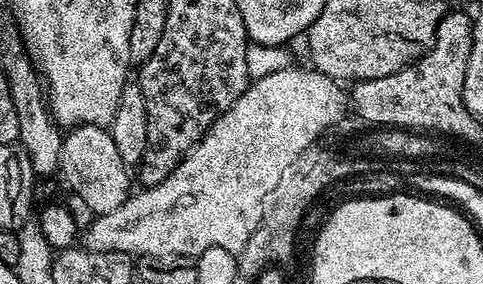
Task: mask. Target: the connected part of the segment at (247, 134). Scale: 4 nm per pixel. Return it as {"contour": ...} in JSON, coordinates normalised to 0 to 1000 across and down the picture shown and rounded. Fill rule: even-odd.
{"contour":[[[598,232],[584,246],[567,246],[567,261],[551,261],[549,268],[532,268],[513,299],[513,313],[505,320],[491,352],[466,387],[466,394],[445,423],[437,444],[431,447],[431,468],[424,472],[416,493],[408,500],[393,532],[389,532],[377,556],[377,570],[360,602],[348,616],[333,648],[321,648],[317,662],[292,658],[290,676],[275,673],[267,687],[263,711],[253,725],[244,725],[244,739],[228,739],[219,754],[199,761],[184,803],[172,806],[170,859],[172,870],[186,887],[205,887],[209,894],[230,894],[236,887],[263,887],[267,905],[288,908],[292,901],[379,901],[383,908],[404,908],[427,880],[435,880],[443,866],[460,866],[460,880],[476,880],[493,891],[509,852],[516,849],[518,831],[526,824],[528,803],[536,789],[536,729],[540,722],[540,694],[547,694],[547,676],[555,662],[563,662],[571,648],[573,620],[580,620],[582,581],[590,581],[594,567],[602,567],[607,549],[619,535],[629,511],[640,511],[660,496],[671,475],[669,465],[677,451],[687,451],[712,408],[712,391],[718,398],[725,380],[725,352],[708,313],[706,285],[685,282],[675,261],[654,250],[644,232],[631,239],[611,239]]]}

